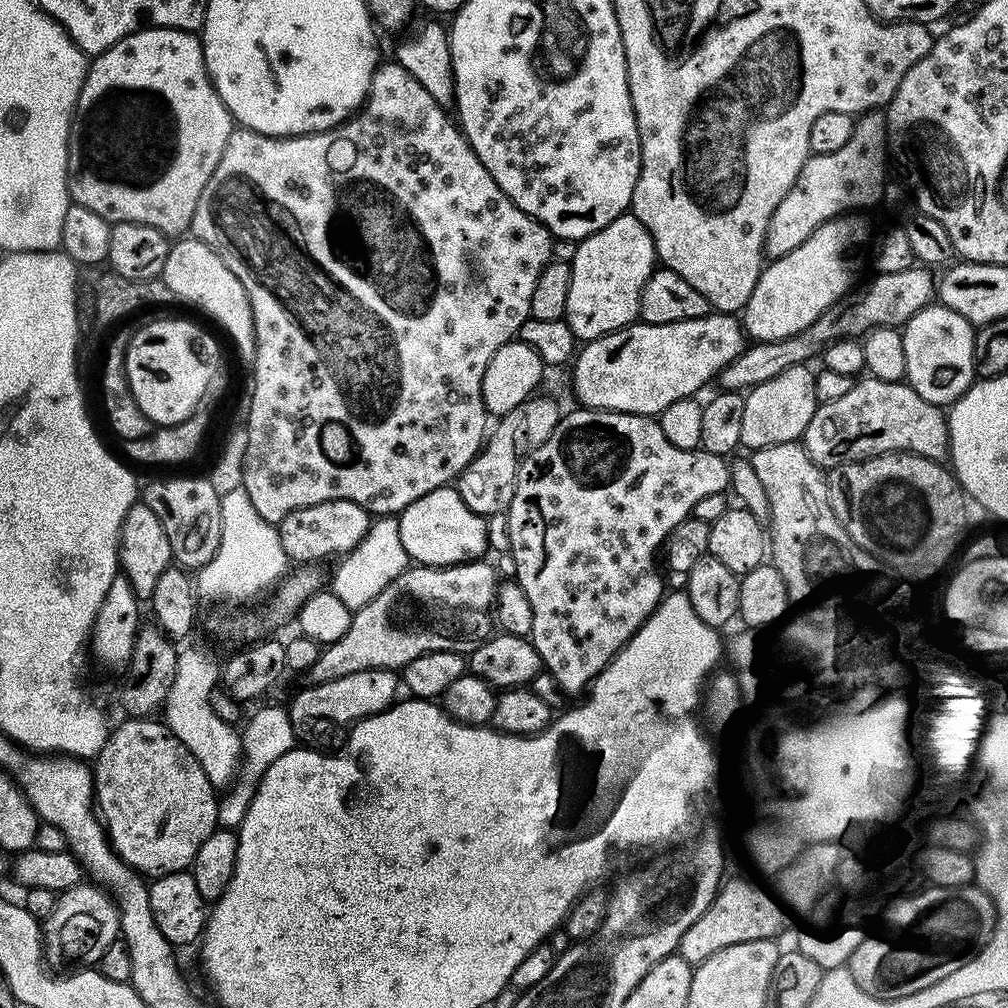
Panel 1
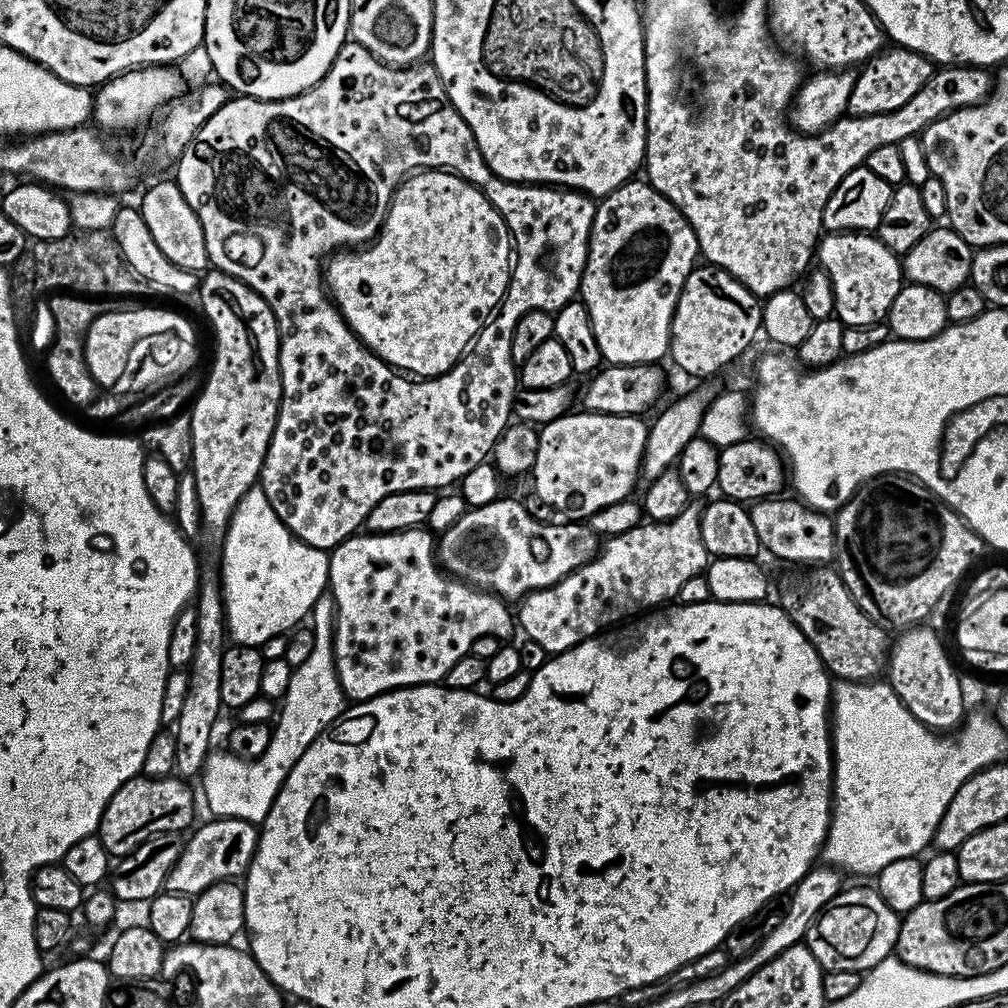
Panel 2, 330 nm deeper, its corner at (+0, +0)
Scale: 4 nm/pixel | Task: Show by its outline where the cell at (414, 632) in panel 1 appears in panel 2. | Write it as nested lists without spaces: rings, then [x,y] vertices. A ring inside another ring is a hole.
[[[497,498],[489,504],[469,507],[448,529],[439,533],[438,560],[444,566],[452,564],[451,571],[459,579],[481,590],[491,590],[505,601],[516,602],[529,592],[557,584],[563,576],[596,556],[598,536],[587,523],[560,523],[564,524],[543,524],[542,521],[535,520],[518,501]]]

